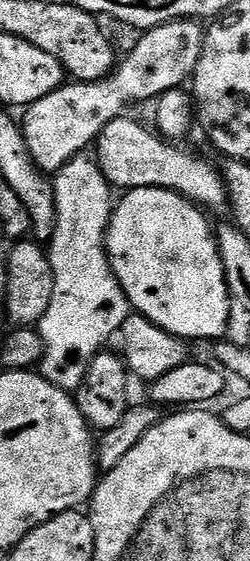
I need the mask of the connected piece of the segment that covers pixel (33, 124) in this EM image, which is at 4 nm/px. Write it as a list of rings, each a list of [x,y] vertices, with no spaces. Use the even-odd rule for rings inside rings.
[[[177,19],[153,27],[141,38],[127,53],[126,60],[121,60],[105,79],[94,83],[67,82],[25,108],[26,120],[23,118],[20,126],[39,171],[57,173],[68,161],[83,154],[106,126],[127,114],[126,103],[154,101],[169,90],[181,88],[200,61],[206,31],[197,19]]]

